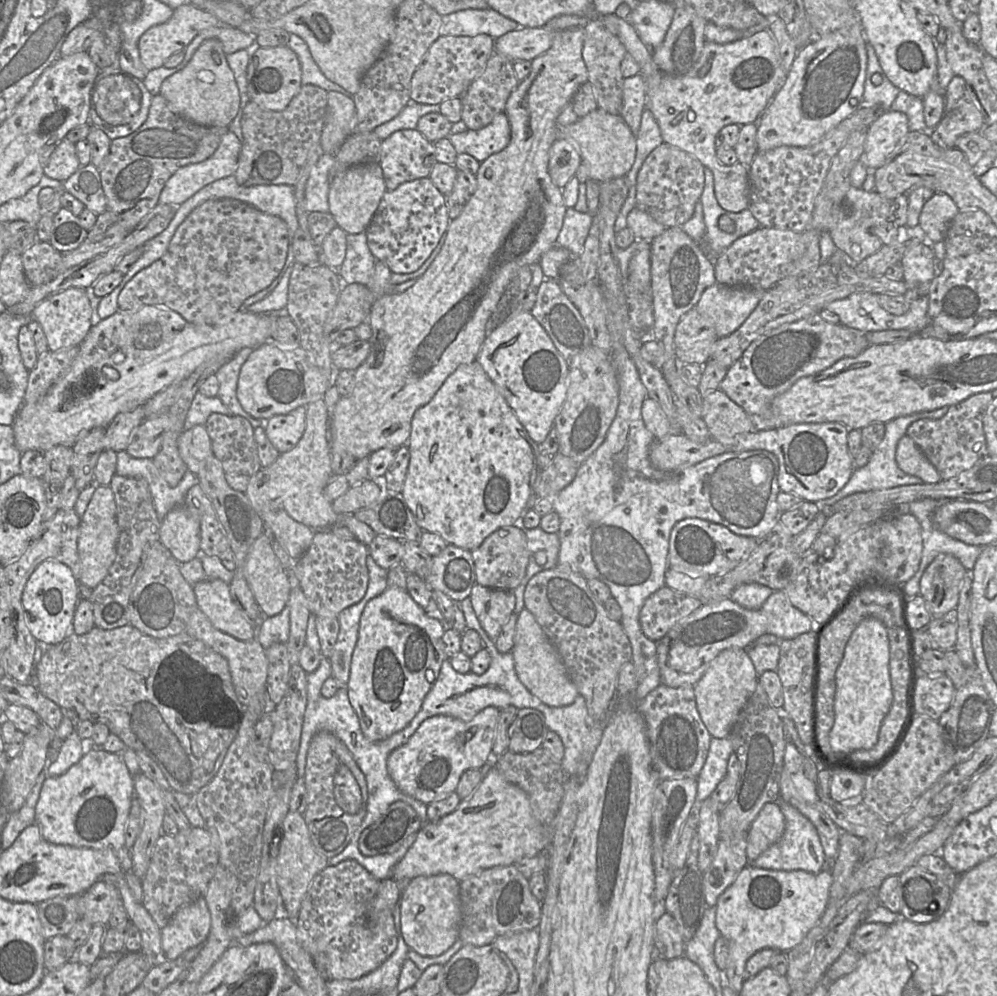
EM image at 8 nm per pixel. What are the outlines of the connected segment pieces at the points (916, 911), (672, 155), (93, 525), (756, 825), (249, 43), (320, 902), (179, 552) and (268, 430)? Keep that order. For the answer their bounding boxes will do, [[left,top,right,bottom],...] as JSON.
[[899,865,952,924],[635,143,705,228],[77,486,118,589],[746,803,786,862],[177,27,255,70],[294,860,397,980],[159,505,200,562],[263,406,306,452]]

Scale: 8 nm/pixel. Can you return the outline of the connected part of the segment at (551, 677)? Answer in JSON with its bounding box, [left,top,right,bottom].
[511,609,579,707]

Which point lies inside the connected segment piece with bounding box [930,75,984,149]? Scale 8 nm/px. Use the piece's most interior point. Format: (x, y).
(962, 114)

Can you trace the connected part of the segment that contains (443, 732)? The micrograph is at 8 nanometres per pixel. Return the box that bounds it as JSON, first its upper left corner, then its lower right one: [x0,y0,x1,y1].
[389,706,500,805]

